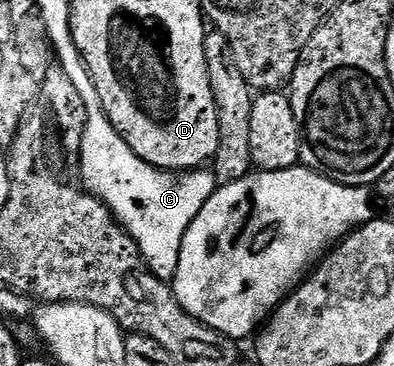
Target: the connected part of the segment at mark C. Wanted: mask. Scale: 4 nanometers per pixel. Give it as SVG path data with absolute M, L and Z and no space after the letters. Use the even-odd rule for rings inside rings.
M72 45L61 47L58 51L56 48L55 59L67 77L71 77L75 89L79 89L79 97L85 99L89 114L81 146L81 182L96 199L102 199L122 229L133 238L135 245L139 245L153 274L166 281L172 280L177 272L177 258L185 231L191 221L195 221L203 205L207 205L209 198L217 192L219 184L216 175L209 169L174 173L144 163L105 116L79 49Z

